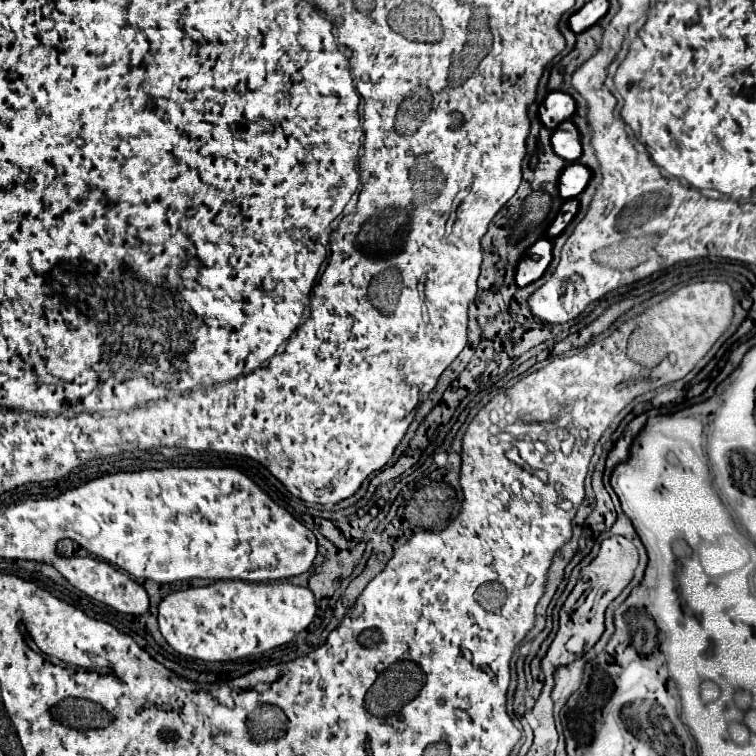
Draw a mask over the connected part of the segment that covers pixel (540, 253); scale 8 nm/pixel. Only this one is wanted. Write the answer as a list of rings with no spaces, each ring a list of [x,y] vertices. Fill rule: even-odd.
[[[548,239],[536,241],[528,249],[528,253],[524,257],[520,257],[520,261],[516,265],[516,275],[514,275],[516,287],[524,287],[524,285],[536,281],[538,277],[542,277],[542,273],[550,265],[550,261],[552,261],[552,243]]]

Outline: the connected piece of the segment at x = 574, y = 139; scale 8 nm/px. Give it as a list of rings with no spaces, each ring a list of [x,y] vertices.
[[[564,121],[560,123],[554,131],[552,131],[552,137],[550,137],[550,143],[552,143],[552,149],[554,153],[568,161],[568,163],[574,163],[580,155],[582,155],[582,147],[580,147],[580,135],[574,127],[572,121]]]

